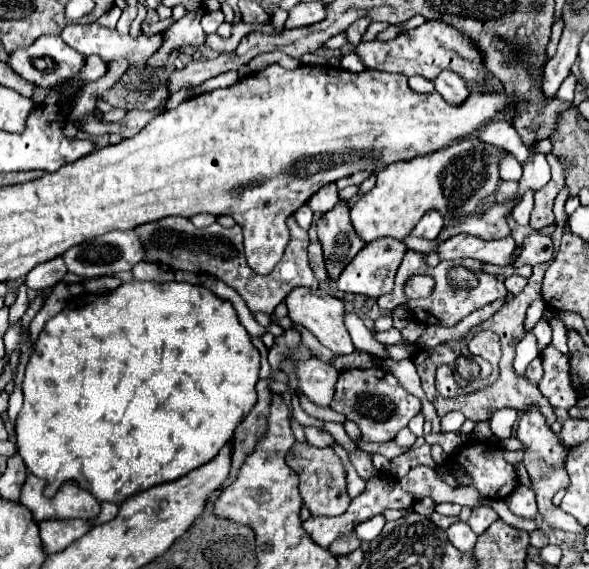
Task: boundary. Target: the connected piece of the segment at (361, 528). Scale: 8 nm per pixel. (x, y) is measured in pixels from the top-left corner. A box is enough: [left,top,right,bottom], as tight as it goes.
[356,516,386,546]

